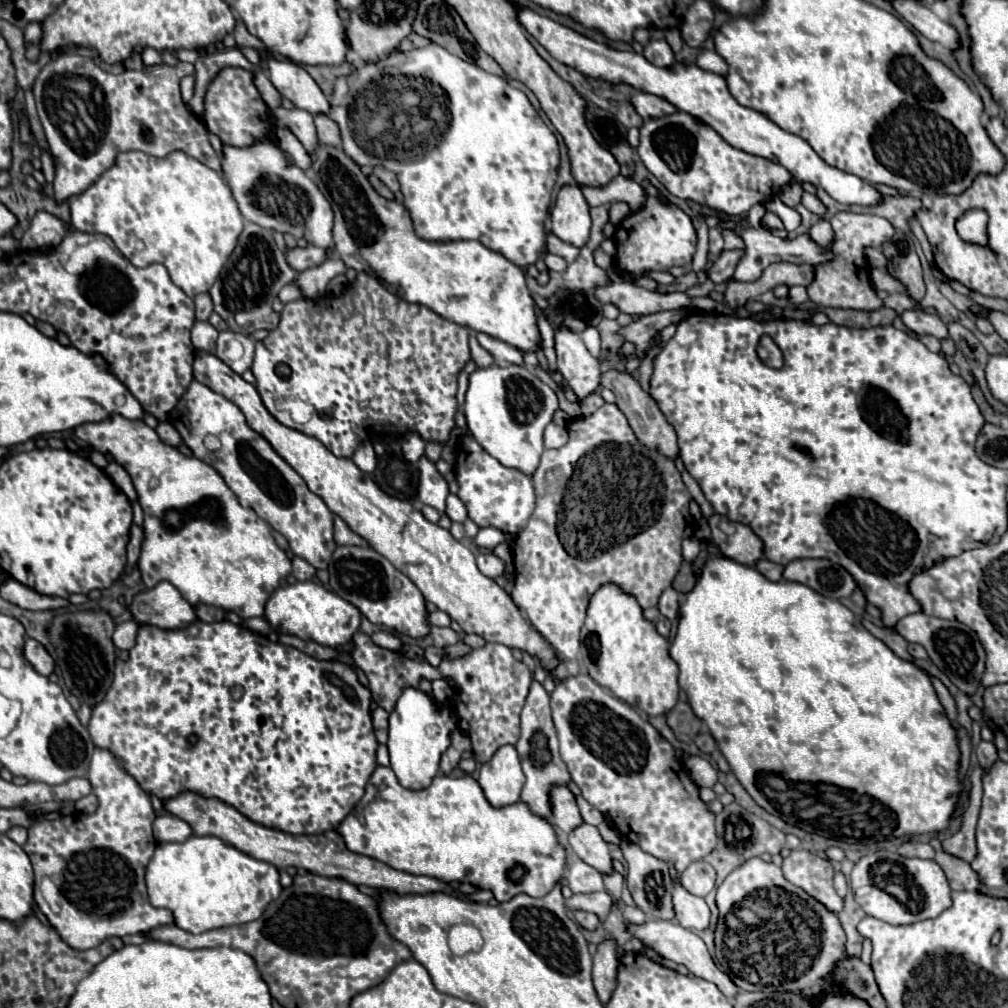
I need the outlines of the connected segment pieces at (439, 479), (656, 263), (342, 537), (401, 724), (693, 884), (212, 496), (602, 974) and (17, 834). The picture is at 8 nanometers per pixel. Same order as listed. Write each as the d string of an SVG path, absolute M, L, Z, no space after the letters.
M426 456L418 460L418 470L420 470L420 484L418 484L418 498L436 508L440 514L444 514L446 508L446 496L450 494L448 484L444 476L436 470L434 462L430 462Z
M648 182L646 204L632 212L614 232L616 266L620 274L646 276L648 272L664 272L672 266L690 266L696 252L696 230L692 218L674 204L658 200L659 191Z
M334 518L334 538L336 538L336 544L338 546L342 546L342 544L348 544L348 546L362 546L362 548L366 548L368 546L368 542L362 538L362 536L358 536L356 532L352 532L350 528L348 528L348 524L342 520L342 518Z
M406 688L400 696L396 710L390 714L390 736L388 736L388 752L390 752L390 768L394 770L398 782L404 788L424 788L438 774L440 754L450 746L450 730L456 728L456 716L452 710L444 708L436 712L432 708L432 700L428 694Z
M692 862L684 872L682 872L682 884L688 892L696 896L706 896L714 886L716 886L716 870L706 864L706 862Z
M108 416L102 422L88 422L78 426L76 436L88 442L94 450L112 454L112 458L122 464L132 476L138 492L138 502L144 510L146 538L142 542L138 568L148 588L158 584L158 580L170 580L192 606L202 602L232 610L240 618L262 616L270 592L274 592L280 580L290 574L292 564L286 552L276 546L270 526L252 508L246 508L238 502L236 494L226 486L226 482L212 466L194 456L184 456L174 446L162 444L162 440L158 440L158 434L142 420Z
M606 940L598 946L598 952L594 956L594 968L592 968L592 982L598 994L598 1000L606 1004L616 990L616 946L612 940Z
M14 826L14 828L10 828L10 830L6 832L6 836L8 836L10 840L14 840L18 846L24 846L24 842L26 842L26 838L28 838L28 830L22 828L22 826Z

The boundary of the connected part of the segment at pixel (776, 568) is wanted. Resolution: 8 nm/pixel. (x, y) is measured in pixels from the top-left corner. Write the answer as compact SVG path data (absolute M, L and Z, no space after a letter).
M760 558L754 568L756 568L758 572L762 572L762 574L764 574L768 580L772 580L772 582L782 580L782 566L780 566L780 564L774 564L774 562L766 560L766 558Z

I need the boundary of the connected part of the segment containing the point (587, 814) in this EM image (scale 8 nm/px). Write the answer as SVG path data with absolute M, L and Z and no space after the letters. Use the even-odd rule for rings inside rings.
M576 796L576 804L578 804L578 810L580 810L580 816L582 816L582 820L586 822L586 824L592 824L592 826L598 826L602 820L604 820L604 816L596 810L596 808L590 808L590 804L582 798L582 796Z

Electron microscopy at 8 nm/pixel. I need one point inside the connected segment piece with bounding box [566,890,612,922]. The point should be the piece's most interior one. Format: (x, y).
(598, 903)

